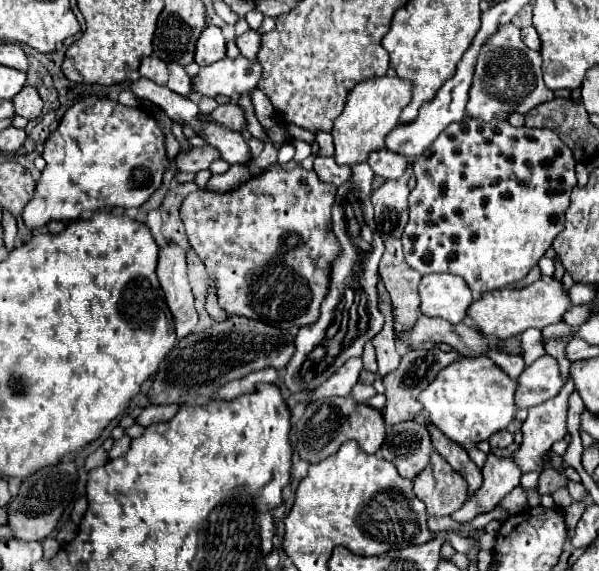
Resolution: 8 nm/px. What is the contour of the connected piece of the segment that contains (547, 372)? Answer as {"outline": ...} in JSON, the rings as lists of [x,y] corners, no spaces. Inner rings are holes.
{"outline":[[[543,355],[533,365],[525,367],[517,381],[519,389],[515,395],[515,405],[525,409],[555,397],[563,387],[559,363],[551,355]]]}

